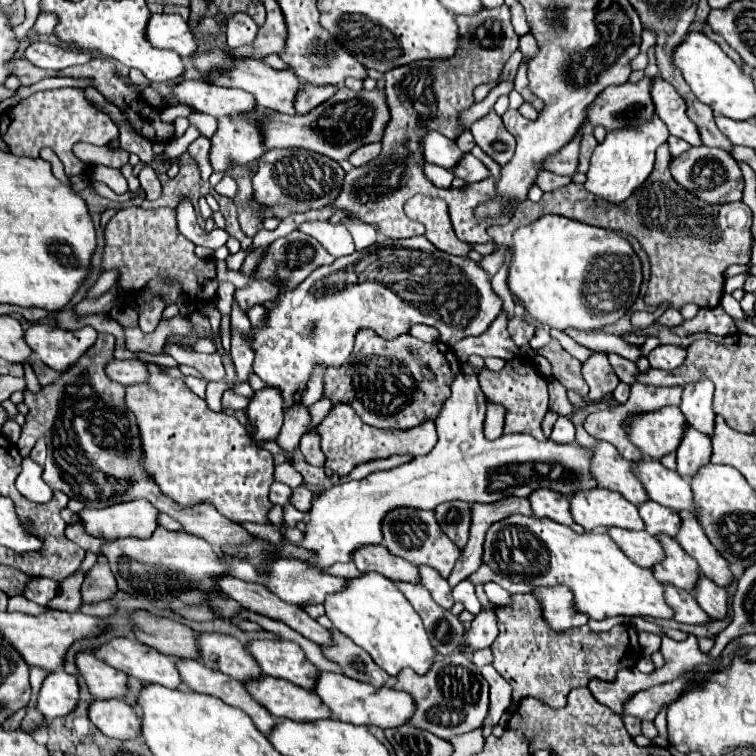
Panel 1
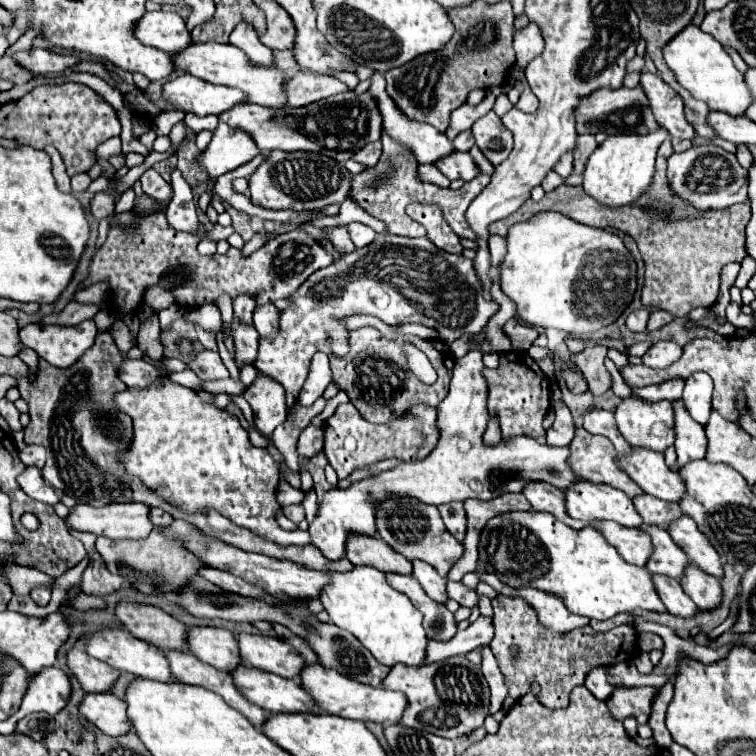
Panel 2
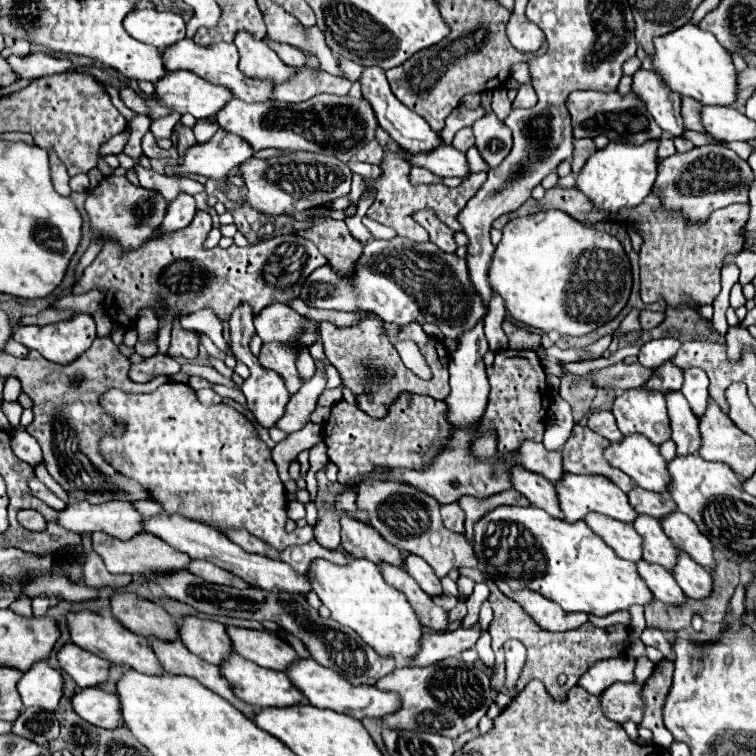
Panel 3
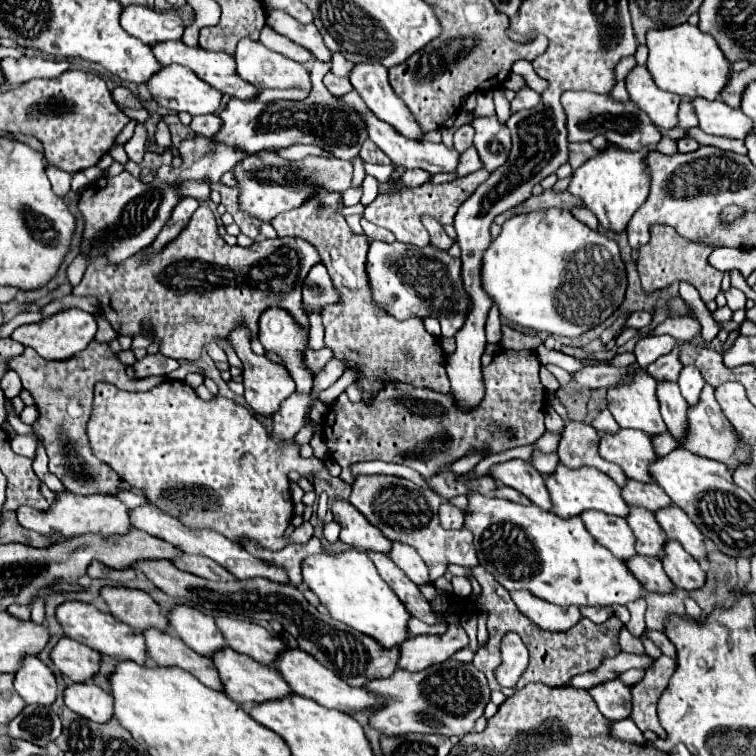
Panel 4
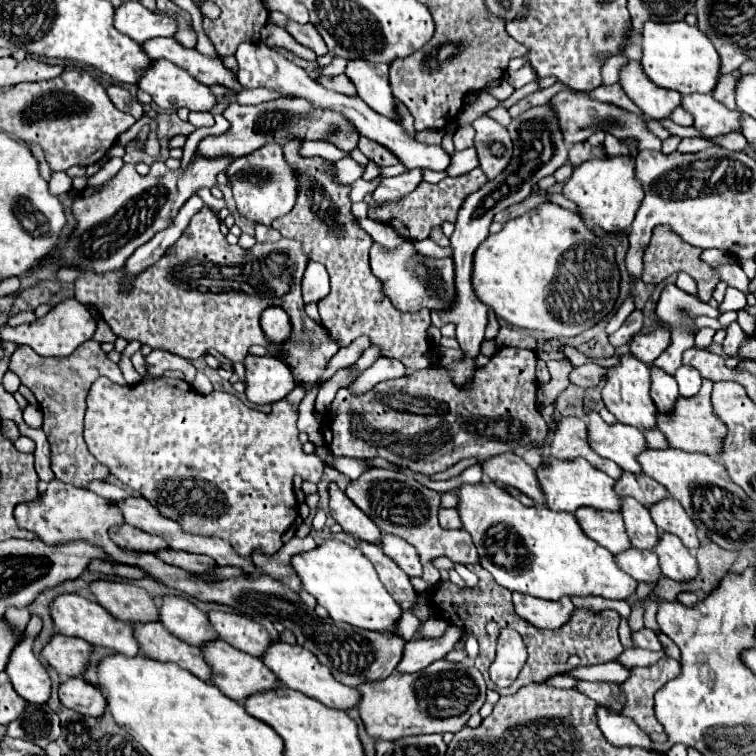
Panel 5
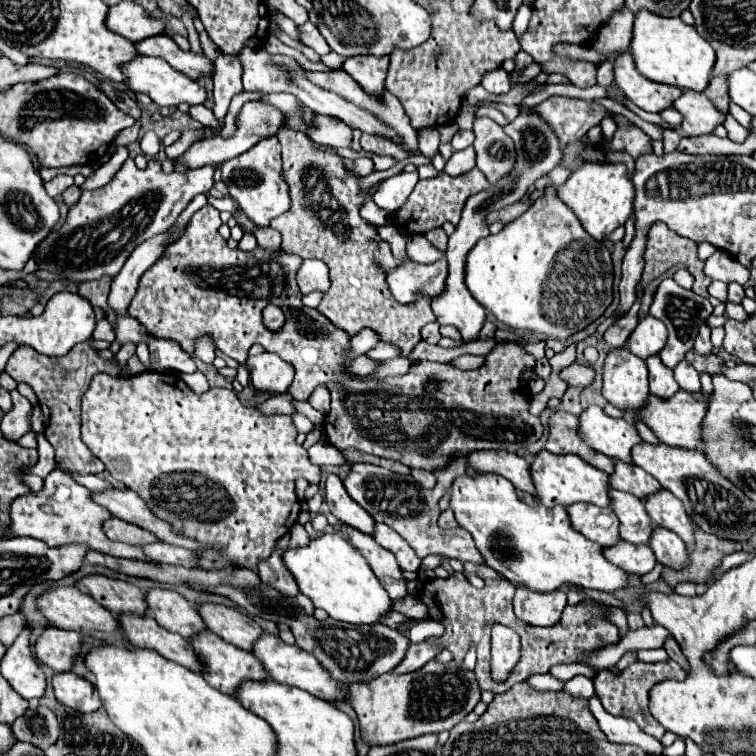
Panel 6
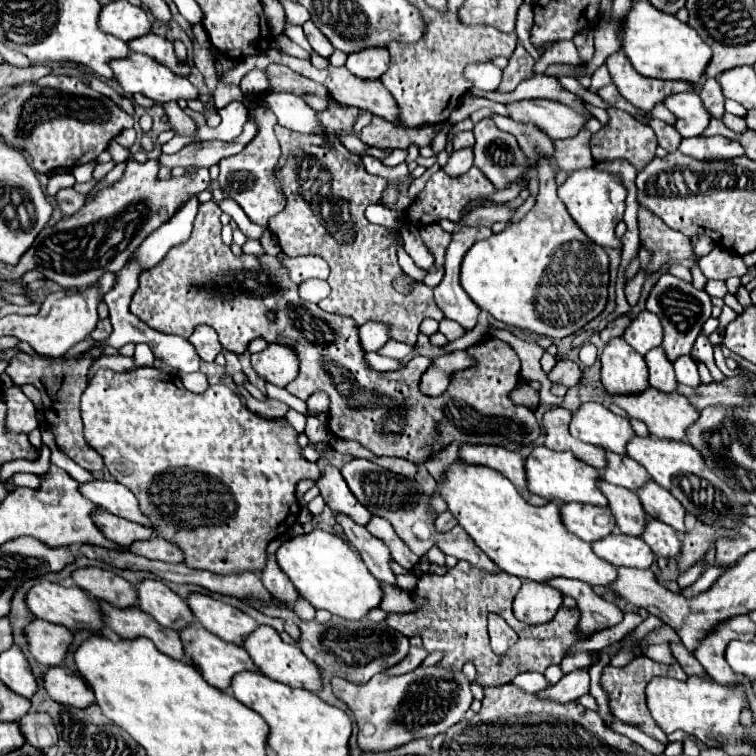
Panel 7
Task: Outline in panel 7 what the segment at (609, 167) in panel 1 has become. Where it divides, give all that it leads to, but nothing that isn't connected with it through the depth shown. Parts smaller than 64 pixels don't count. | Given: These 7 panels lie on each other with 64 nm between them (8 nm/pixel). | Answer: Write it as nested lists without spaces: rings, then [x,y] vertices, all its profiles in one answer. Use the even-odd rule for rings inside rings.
[[[584,168],[576,170],[568,176],[568,180],[558,186],[558,198],[566,204],[568,212],[576,220],[576,224],[590,236],[600,246],[610,246],[610,248],[620,248],[622,242],[616,238],[614,228],[624,216],[626,208],[626,188],[620,180],[618,174],[612,174],[608,170],[598,170],[598,168]]]

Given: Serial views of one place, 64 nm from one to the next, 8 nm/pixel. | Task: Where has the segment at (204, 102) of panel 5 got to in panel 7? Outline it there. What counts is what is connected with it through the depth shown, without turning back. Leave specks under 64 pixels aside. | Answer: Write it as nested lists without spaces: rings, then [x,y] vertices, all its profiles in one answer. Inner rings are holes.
[[[130,54],[124,60],[112,60],[112,70],[116,74],[118,84],[128,92],[128,94],[144,94],[150,100],[158,102],[158,104],[166,104],[166,102],[178,102],[178,100],[194,100],[200,96],[198,88],[186,78],[186,76],[178,76],[174,74],[170,68],[164,68],[164,64],[156,62],[154,58],[146,56],[146,54]]]

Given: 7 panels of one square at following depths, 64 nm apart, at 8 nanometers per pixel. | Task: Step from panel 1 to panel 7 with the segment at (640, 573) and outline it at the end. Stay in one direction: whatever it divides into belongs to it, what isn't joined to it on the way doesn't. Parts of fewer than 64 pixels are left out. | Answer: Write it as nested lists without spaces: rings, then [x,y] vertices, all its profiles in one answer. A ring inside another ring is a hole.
[[[464,462],[452,464],[452,468],[446,472],[446,480],[440,486],[440,496],[448,502],[450,512],[454,514],[458,524],[472,536],[476,546],[506,574],[512,574],[512,576],[518,576],[518,578],[524,578],[524,580],[532,580],[532,582],[538,582],[538,584],[546,584],[546,582],[550,582],[554,578],[560,578],[560,576],[562,578],[576,578],[576,580],[582,580],[584,584],[588,584],[592,588],[594,586],[604,586],[606,588],[618,576],[616,566],[598,558],[592,550],[592,544],[580,540],[578,536],[570,534],[564,528],[558,504],[530,506],[518,494],[516,486],[512,486],[512,482],[508,478],[500,476],[500,472],[496,472],[492,468],[472,466],[472,464],[464,464]]]

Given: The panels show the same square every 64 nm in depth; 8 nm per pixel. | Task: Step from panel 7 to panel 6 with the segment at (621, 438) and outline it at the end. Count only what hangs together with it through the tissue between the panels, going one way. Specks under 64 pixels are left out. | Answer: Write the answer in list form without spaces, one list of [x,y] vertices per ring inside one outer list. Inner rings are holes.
[[[588,406],[580,416],[580,438],[600,454],[626,464],[632,462],[632,448],[642,442],[636,426],[624,418],[610,418],[598,406]]]

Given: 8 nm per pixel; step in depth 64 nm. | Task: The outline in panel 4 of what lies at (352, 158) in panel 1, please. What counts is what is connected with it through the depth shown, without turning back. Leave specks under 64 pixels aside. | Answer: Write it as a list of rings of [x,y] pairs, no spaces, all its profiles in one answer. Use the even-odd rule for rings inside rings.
[[[366,140],[360,154],[358,154],[364,162],[372,162],[372,164],[392,164],[388,160],[388,156],[384,156],[384,152],[380,152],[380,148],[372,142],[372,140]]]

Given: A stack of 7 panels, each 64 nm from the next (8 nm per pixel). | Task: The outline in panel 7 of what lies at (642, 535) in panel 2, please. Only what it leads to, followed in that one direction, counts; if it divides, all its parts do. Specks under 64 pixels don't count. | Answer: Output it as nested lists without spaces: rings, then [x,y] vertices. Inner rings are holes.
[[[562,504],[562,520],[568,532],[580,536],[584,542],[602,540],[616,530],[616,520],[610,508],[592,504]]]

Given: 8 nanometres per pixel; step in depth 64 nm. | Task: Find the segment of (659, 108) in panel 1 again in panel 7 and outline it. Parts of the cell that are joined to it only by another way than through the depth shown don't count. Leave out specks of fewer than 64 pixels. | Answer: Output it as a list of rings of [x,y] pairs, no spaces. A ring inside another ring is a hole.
[[[624,52],[612,54],[608,60],[608,70],[612,74],[612,82],[618,86],[620,94],[634,104],[640,110],[650,112],[656,104],[664,102],[670,94],[676,92],[688,92],[688,84],[676,84],[676,82],[664,82],[664,80],[648,80],[640,76],[628,56]]]

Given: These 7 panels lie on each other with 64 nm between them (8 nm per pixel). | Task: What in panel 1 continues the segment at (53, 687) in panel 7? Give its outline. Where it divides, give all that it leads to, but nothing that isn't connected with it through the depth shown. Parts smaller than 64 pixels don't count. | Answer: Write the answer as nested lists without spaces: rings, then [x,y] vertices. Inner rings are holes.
[[[96,700],[90,706],[90,720],[108,738],[132,740],[140,736],[140,718],[120,700]]]

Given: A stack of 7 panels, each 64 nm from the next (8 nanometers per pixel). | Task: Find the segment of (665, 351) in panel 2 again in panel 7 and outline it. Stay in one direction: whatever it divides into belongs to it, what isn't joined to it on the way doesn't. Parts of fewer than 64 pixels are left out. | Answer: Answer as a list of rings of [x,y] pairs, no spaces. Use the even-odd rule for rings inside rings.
[[[644,310],[638,318],[634,318],[628,330],[624,332],[624,340],[642,356],[652,348],[658,348],[662,344],[662,338],[664,338],[664,330],[660,320],[656,314],[648,310]]]

